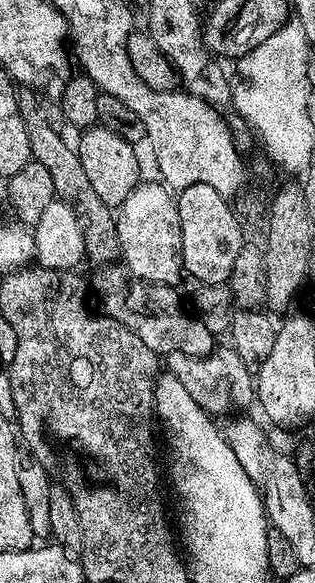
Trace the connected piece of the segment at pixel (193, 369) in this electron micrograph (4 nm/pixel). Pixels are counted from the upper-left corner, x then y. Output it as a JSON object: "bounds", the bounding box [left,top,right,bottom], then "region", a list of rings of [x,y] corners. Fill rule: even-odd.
{"bounds":[165,345,256,416],"region":[[[220,345],[204,358],[194,358],[185,352],[174,350],[166,355],[165,366],[169,373],[181,380],[181,384],[185,384],[189,396],[193,396],[193,400],[197,400],[197,404],[201,404],[201,408],[212,416],[227,414],[230,410],[246,411],[243,409],[250,402],[252,405],[256,401],[252,367],[247,366],[230,345]]]}

